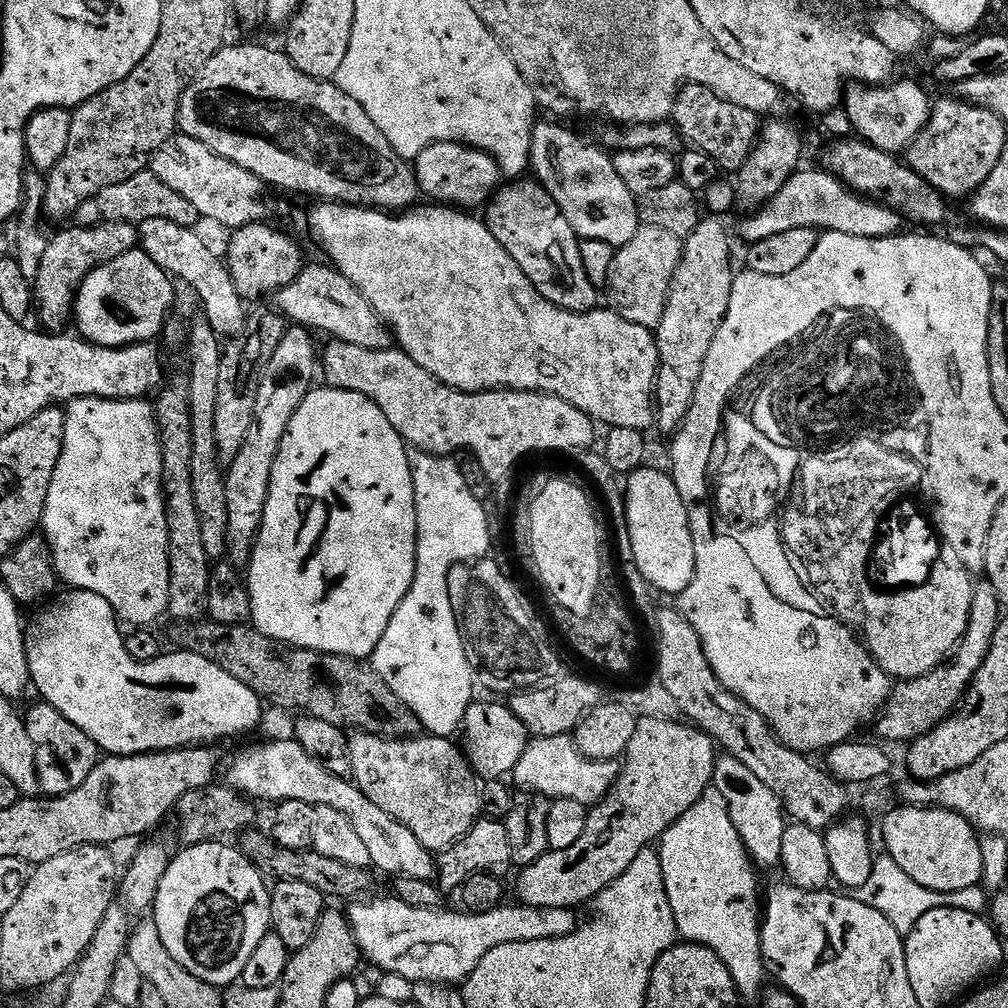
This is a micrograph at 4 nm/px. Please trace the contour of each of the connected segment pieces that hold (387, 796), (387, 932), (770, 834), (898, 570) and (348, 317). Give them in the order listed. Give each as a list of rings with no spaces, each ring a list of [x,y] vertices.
[[[365,732],[355,733],[349,739],[350,766],[352,780],[360,792],[386,810],[390,818],[402,822],[422,846],[426,846],[433,854],[443,854],[457,844],[482,816],[482,784],[467,756],[459,747],[452,745],[453,741],[446,736],[421,734],[406,740],[387,740],[385,736],[375,736]]]
[[[372,898],[353,903],[349,907],[353,908],[346,912],[361,957],[380,968],[381,973],[400,975],[414,985],[463,985],[490,950],[518,942],[562,938],[578,927],[577,913],[570,908],[535,908],[529,904],[512,905],[508,902],[486,914],[469,914],[464,910],[444,912],[440,908],[415,908],[395,898],[368,899]]]
[[[727,754],[721,755],[717,759],[712,782],[718,790],[718,794],[722,794],[722,798],[726,798],[730,818],[746,846],[748,855],[752,857],[752,863],[760,870],[764,870],[764,868],[779,869],[786,813],[784,803],[780,801],[778,794],[774,794],[774,790],[770,790],[770,786],[766,786],[753,772],[746,770],[746,766],[742,766],[742,762],[738,762],[738,758]]]
[[[905,498],[892,507],[891,512],[884,517],[882,531],[879,533],[880,545],[875,545],[874,560],[884,567],[888,576],[897,580],[901,589],[917,588],[926,583],[932,573],[932,567],[941,559],[942,537],[937,525],[931,519],[924,517],[924,512],[912,501]]]
[[[309,263],[290,286],[275,293],[275,307],[285,321],[313,333],[325,332],[332,340],[341,340],[350,346],[362,346],[362,350],[386,350],[393,347],[394,336],[380,315],[362,298],[360,291],[335,268],[324,264]]]

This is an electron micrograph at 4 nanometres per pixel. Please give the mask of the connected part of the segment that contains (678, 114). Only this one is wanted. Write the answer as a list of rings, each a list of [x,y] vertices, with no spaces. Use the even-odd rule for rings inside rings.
[[[685,84],[680,89],[674,102],[671,123],[674,125],[679,139],[683,143],[684,140],[688,143],[685,145],[714,158],[717,169],[724,174],[739,173],[746,158],[750,158],[752,149],[758,143],[762,127],[761,117],[742,106],[734,106],[730,102],[718,98],[718,94],[714,94],[714,90],[697,84]]]

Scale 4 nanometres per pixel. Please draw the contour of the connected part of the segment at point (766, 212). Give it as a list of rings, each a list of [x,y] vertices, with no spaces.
[[[797,170],[778,190],[778,194],[765,204],[755,209],[752,216],[740,232],[744,235],[745,245],[751,246],[762,242],[766,238],[775,238],[777,234],[786,234],[790,230],[810,228],[813,230],[827,230],[850,234],[854,238],[886,238],[901,235],[902,218],[894,210],[885,208],[883,204],[876,204],[872,200],[865,200],[856,192],[851,192],[836,176],[831,176],[826,170],[820,172],[804,172]]]

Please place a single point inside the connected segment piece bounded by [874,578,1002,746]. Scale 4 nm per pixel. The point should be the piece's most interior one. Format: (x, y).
(914, 707)

